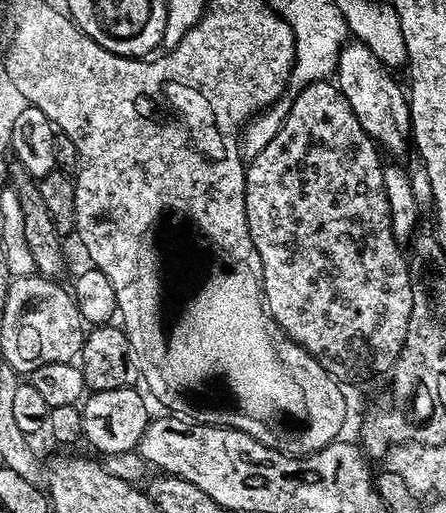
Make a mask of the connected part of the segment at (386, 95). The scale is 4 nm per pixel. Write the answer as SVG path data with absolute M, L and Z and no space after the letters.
M347 42L338 56L336 83L338 89L348 98L352 114L360 122L362 129L369 134L375 144L391 152L391 157L402 158L412 144L410 130L410 102L407 93L393 80L391 69L383 67L379 58L372 54L368 46L359 42Z

